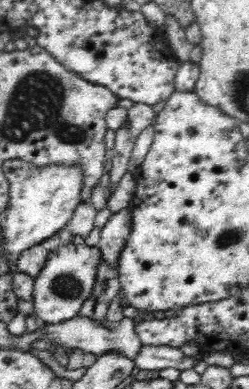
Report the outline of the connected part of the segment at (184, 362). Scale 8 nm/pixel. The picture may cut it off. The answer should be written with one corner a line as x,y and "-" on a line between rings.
141,343
133,358
140,370
164,370
175,367
183,371
194,366
195,359
184,355
181,349
168,345
149,345

